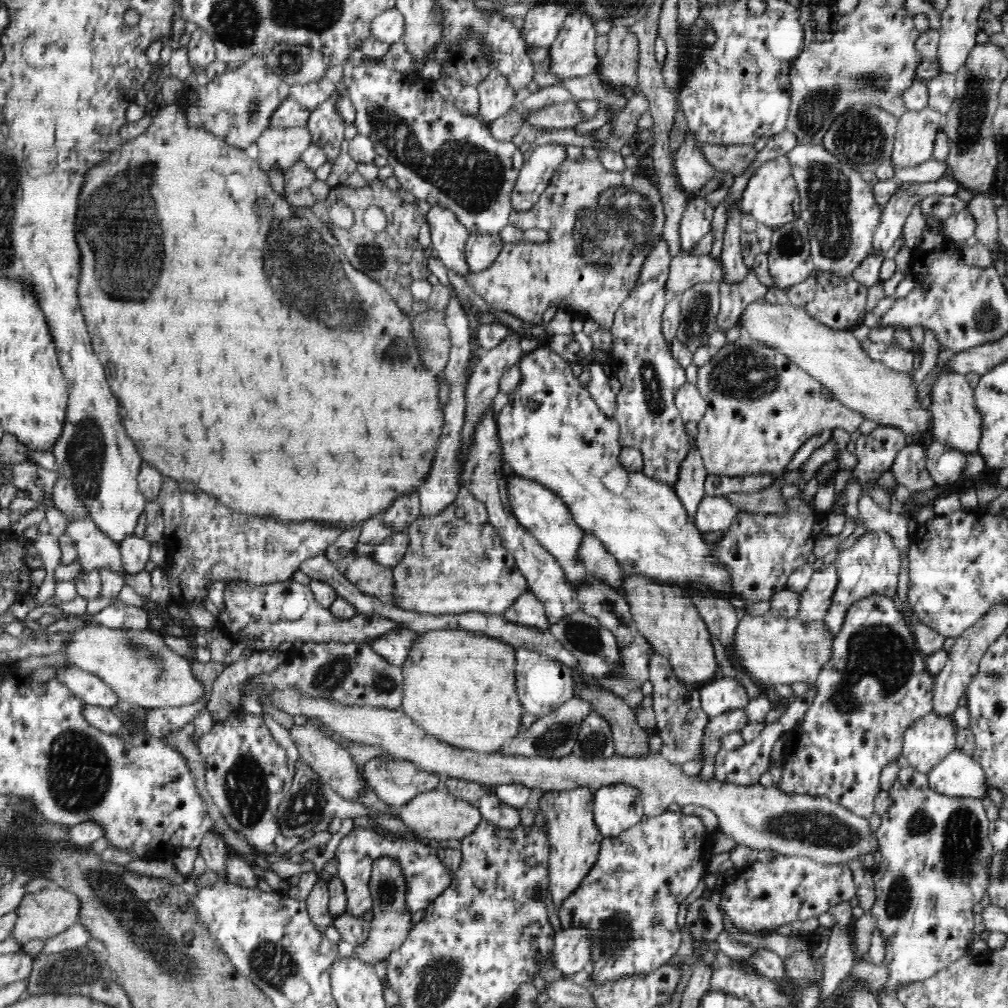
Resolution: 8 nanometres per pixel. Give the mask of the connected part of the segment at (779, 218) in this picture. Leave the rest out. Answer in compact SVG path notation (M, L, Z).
M789 156L764 162L750 177L740 200L740 210L752 215L757 223L775 228L801 218L799 192L793 176Z

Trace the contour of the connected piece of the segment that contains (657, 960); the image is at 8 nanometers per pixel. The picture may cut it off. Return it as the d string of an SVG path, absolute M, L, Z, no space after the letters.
M669 808L666 812L661 813L660 816L648 817L644 815L638 824L632 825L632 828L621 832L615 837L604 837L601 842L599 855L593 867L588 874L581 880L576 892L568 897L568 900L561 904L558 916L562 922L562 929L566 928L586 928L591 930L591 961L592 975L595 976L595 986L600 984L607 984L608 980L620 979L623 975L644 975L648 972L654 972L656 968L660 968L672 958L672 955L678 952L680 948L680 941L682 934L680 933L680 926L678 926L678 908L680 904L690 897L694 888L698 886L698 880L703 877L707 870L707 862L712 856L709 845L712 841L713 833L706 828L703 820L696 815L683 814L678 808Z

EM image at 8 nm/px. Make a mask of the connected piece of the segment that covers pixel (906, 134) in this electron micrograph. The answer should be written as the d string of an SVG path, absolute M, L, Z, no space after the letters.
M930 108L906 111L899 117L894 140L894 168L913 168L933 158L944 116Z

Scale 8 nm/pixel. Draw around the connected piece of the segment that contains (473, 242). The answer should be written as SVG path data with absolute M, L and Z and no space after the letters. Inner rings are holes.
M469 233L465 244L465 259L470 273L480 273L489 268L504 244L499 233L484 235Z

